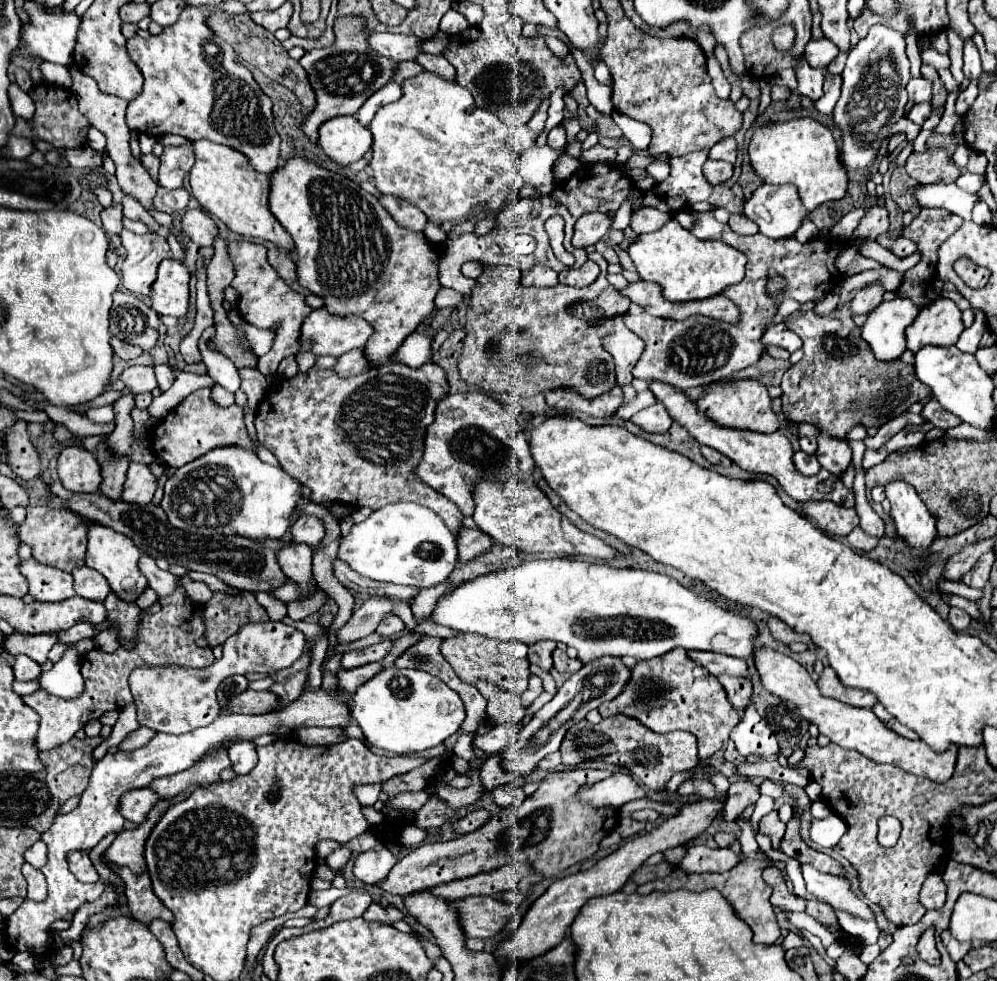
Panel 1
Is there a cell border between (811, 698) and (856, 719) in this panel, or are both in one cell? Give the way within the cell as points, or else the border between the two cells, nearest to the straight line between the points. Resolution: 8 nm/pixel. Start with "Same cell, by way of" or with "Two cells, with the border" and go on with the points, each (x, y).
Same cell, by way of (832, 708)

